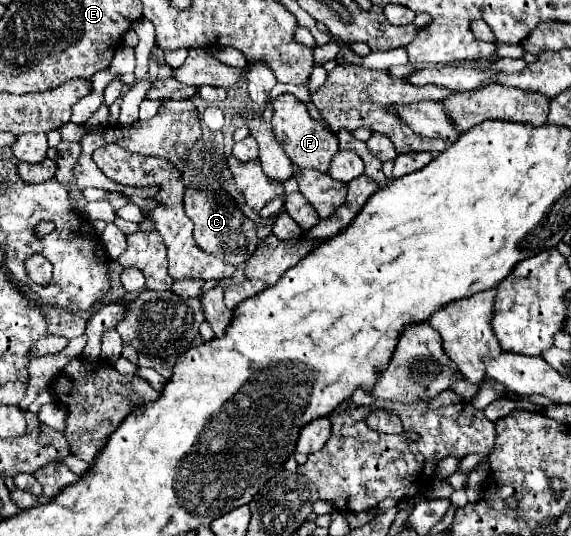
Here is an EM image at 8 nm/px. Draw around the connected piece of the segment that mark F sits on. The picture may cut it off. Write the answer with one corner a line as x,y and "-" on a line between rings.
278,95
276,97
276,107
272,115
272,125
274,125
274,135
278,143
284,147
286,155
292,157
292,161
300,169
316,169
316,171
328,171
328,163
338,151
338,139
334,133
330,133
322,123
316,123
310,115
306,105
296,99
294,95

